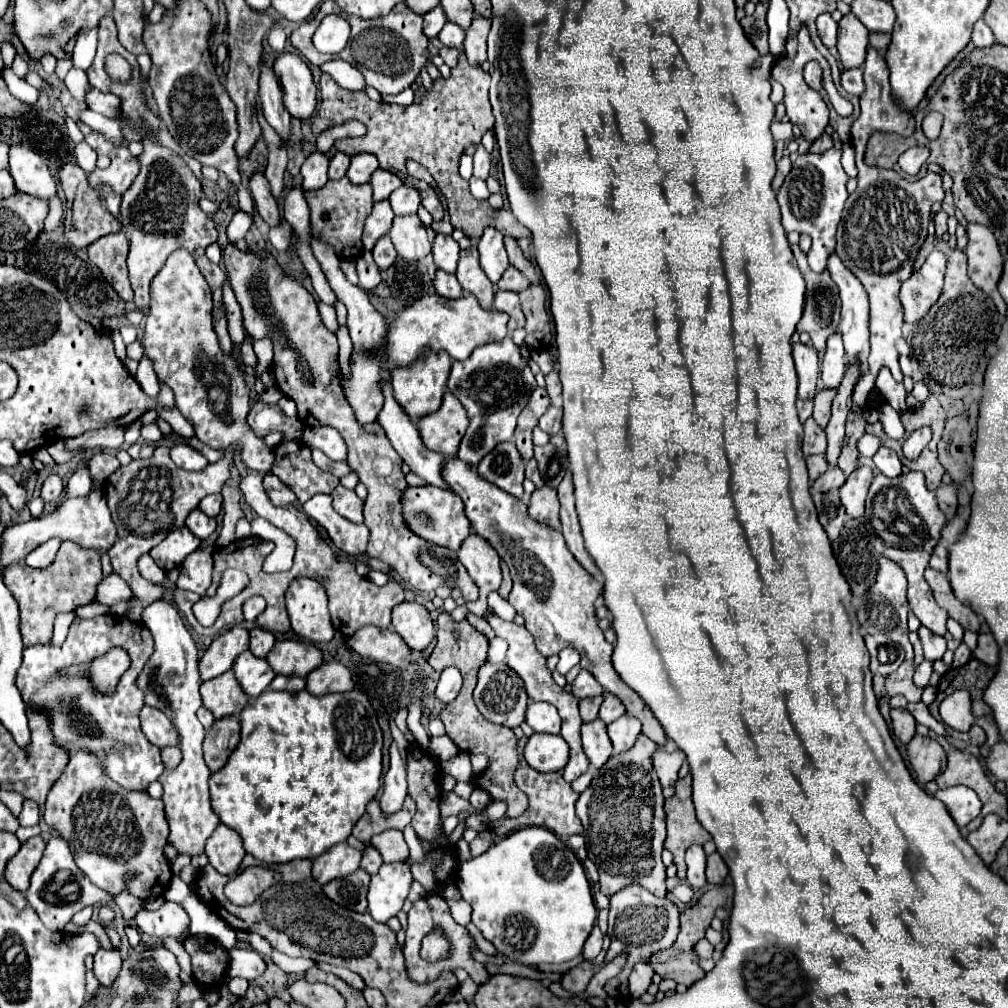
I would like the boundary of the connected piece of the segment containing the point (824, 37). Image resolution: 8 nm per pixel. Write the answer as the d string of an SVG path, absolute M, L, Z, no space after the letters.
M821 14L817 18L817 30L821 42L831 50L837 42L837 22L831 18L831 14Z

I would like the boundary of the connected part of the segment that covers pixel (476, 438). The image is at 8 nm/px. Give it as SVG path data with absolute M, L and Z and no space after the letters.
M511 336L501 342L479 346L467 360L455 360L447 380L447 390L459 398L469 416L469 426L459 444L457 458L475 468L477 462L481 462L481 458L497 444L511 440L517 416L527 406L535 388L535 376L523 360L521 348L511 340Z

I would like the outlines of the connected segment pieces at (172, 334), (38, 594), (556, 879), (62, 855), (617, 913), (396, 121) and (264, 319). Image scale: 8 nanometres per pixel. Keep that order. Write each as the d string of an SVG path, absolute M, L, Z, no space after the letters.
M175 250L163 270L151 282L151 304L141 338L143 356L153 362L157 378L175 394L175 406L193 424L197 438L215 448L225 450L229 444L241 446L241 460L247 468L269 472L273 466L273 450L255 436L247 424L249 388L245 384L241 364L233 354L225 354L213 330L211 290L199 272L189 250Z
M61 542L57 558L51 566L35 570L25 562L15 562L3 570L5 586L11 590L21 612L21 636L25 646L47 644L53 634L53 620L59 612L73 612L95 600L97 584L101 582L101 556L95 550L85 550L73 542Z
M523 828L491 846L485 854L459 864L457 888L461 898L473 906L473 924L481 934L495 944L497 952L513 962L525 966L537 966L545 962L569 962L583 950L585 938L589 938L597 908L593 904L591 886L585 876L583 864L577 860L573 850L559 840L551 830L545 828Z
M59 836L49 838L45 854L43 854L37 870L31 876L31 886L25 892L25 898L49 930L63 930L65 924L73 918L73 914L83 910L85 906L95 906L99 902L103 902L103 904L113 902L113 896L109 892L91 884L91 880L77 868L73 854L69 850L69 844Z
M627 886L619 890L617 894L611 896L611 910L609 910L609 936L611 936L611 948L607 952L607 962L613 960L619 954L627 956L625 970L621 972L619 978L607 984L607 992L615 990L621 998L627 998L627 976L637 962L647 962L655 952L665 950L673 946L679 934L679 908L667 900L667 898L657 898L649 890L641 886Z
M465 54L459 58L459 66L451 72L449 78L439 78L433 82L433 92L425 94L419 104L411 106L397 106L385 102L373 102L365 92L347 92L339 88L329 74L321 74L319 88L321 88L321 106L317 116L313 118L311 130L315 136L325 132L327 128L347 122L351 118L363 122L369 128L369 136L353 138L353 140L339 140L335 148L349 156L359 152L371 152L377 156L379 166L397 174L405 184L409 184L409 176L405 170L405 160L413 158L421 166L425 166L431 176L435 178L441 194L447 200L449 214L453 220L453 228L465 232L467 238L481 238L483 228L493 226L501 234L513 238L529 236L529 230L511 214L511 210L501 208L493 210L487 200L477 200L469 192L467 180L459 176L459 158L469 144L479 144L481 136L493 128L493 114L489 104L489 80L491 76L485 74L479 66L469 66Z
M227 246L223 250L223 264L235 298L241 306L247 334L251 334L255 340L273 340L273 374L281 392L295 400L297 418L305 426L337 428L349 446L347 464L359 474L361 482L369 490L365 500L365 524L371 530L367 554L387 562L403 580L421 592L433 592L437 586L447 584L461 588L465 600L477 600L479 588L469 578L465 566L457 560L457 554L449 548L433 546L433 542L417 538L417 534L405 526L405 518L401 514L401 494L407 488L407 480L401 470L403 462L397 458L393 446L389 446L389 440L377 422L373 422L373 426L361 426L355 420L355 414L345 400L337 378L337 338L323 326L313 296L297 280L285 276L273 256L259 258L253 252L245 254L235 246Z

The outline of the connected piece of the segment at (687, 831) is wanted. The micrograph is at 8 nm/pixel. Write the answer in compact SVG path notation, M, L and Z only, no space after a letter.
M691 774L679 778L675 784L675 796L665 800L665 812L667 812L665 848L675 858L679 878L685 878L687 872L685 850L691 844L705 844L707 840L711 840L711 834L695 818L695 808L691 800L691 782L693 782Z

